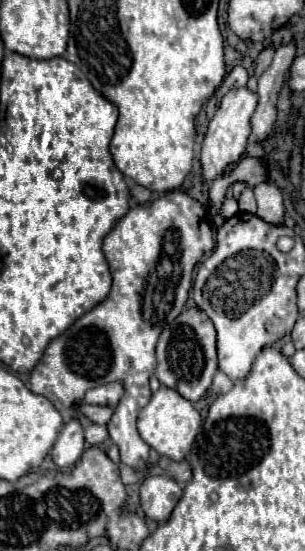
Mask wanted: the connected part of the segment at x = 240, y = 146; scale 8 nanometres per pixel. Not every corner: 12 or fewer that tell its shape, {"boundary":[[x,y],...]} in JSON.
{"boundary":[[232,89],[200,149],[210,185],[246,151],[258,95]]}

